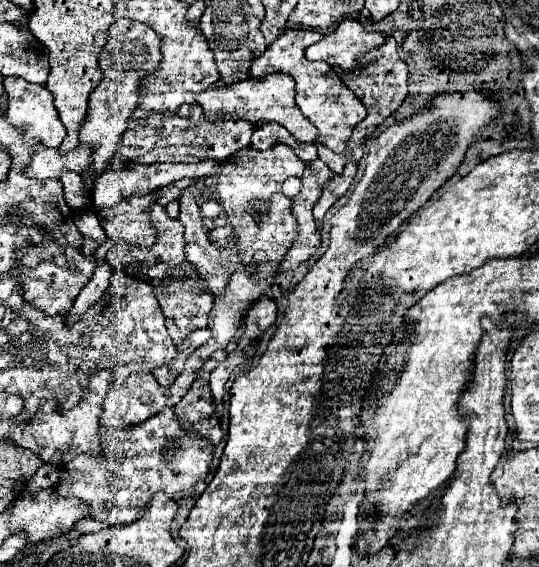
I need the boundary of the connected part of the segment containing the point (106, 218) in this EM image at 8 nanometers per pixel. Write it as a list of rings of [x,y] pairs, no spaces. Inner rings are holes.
[[[150,193],[146,197],[124,199],[122,203],[110,209],[98,211],[96,215],[108,237],[148,247],[156,241],[156,231],[152,229],[148,217],[148,205],[152,201],[156,201],[156,193]]]

